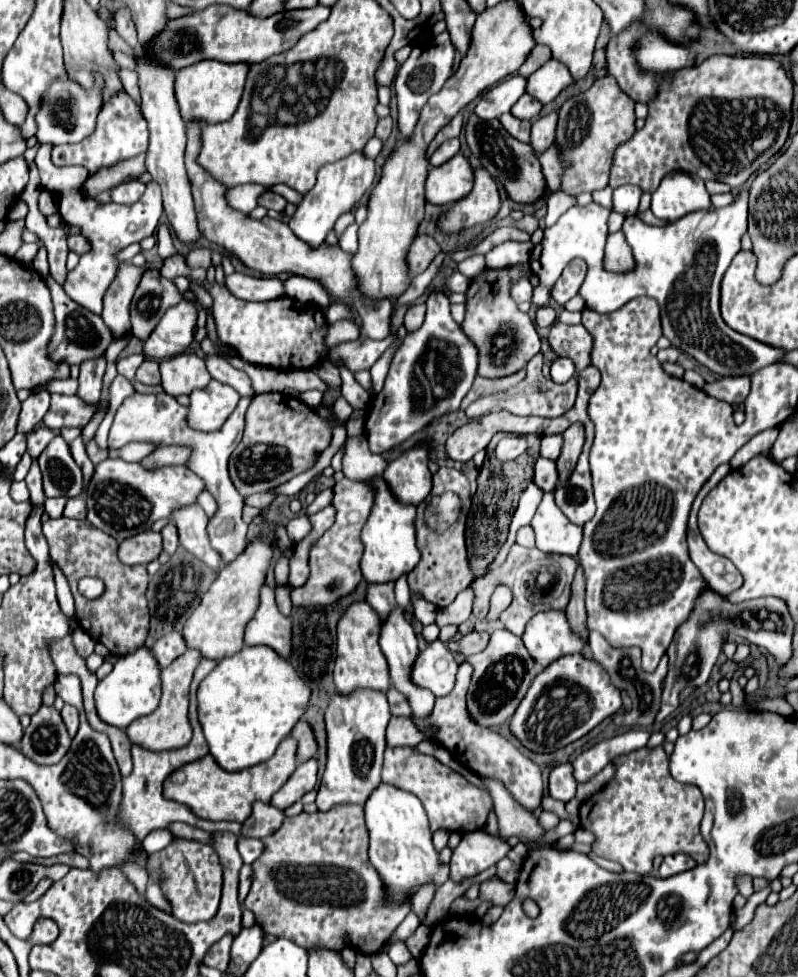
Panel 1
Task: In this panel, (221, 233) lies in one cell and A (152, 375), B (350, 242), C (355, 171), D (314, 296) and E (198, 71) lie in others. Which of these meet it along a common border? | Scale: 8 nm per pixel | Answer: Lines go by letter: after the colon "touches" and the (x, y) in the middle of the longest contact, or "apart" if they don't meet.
A: apart
B: touches (344, 250)
C: touches (302, 240)
D: touches (310, 279)
E: touches (198, 118)

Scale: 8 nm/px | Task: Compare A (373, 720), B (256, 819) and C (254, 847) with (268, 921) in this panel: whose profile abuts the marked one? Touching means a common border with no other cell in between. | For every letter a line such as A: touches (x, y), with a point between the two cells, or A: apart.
A: touches (340, 804)
B: touches (276, 830)
C: touches (261, 853)

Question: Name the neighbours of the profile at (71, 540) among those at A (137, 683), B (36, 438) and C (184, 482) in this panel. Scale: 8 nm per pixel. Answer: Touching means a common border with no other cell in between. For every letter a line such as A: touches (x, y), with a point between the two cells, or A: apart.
A: touches (133, 651)
B: apart
C: touches (102, 531)

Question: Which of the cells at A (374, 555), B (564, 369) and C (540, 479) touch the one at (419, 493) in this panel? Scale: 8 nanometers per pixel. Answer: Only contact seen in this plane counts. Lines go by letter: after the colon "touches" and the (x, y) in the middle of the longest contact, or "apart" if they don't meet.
A: touches (394, 496)
B: apart
C: apart

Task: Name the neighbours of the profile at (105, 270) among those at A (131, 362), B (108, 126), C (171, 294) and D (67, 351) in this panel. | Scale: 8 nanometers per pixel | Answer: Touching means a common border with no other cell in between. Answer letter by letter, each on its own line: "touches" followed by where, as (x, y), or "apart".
A: apart
B: touches (67, 165)
C: apart
D: touches (77, 303)

